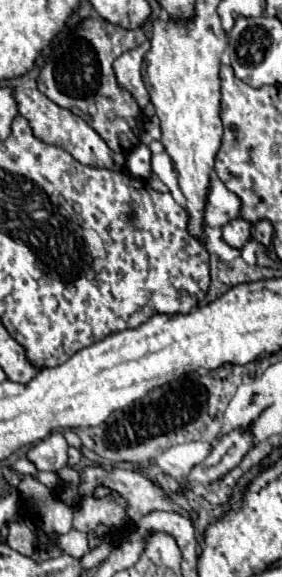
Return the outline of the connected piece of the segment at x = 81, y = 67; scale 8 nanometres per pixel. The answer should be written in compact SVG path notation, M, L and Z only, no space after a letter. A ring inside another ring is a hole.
M101 17L81 19L73 27L65 27L49 45L49 57L39 71L39 91L43 91L53 103L71 113L79 115L91 129L95 129L101 139L113 149L127 155L133 147L141 143L143 119L141 107L135 103L133 95L117 85L113 73L113 61L125 51L135 49L145 41L141 27L123 29L111 25ZM115 113L115 119L109 117Z

